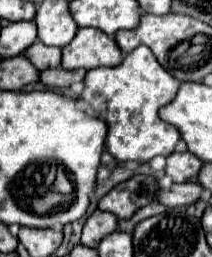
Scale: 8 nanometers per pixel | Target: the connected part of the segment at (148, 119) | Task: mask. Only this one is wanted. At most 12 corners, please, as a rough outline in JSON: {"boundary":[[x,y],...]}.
{"boundary":[[142,45],[90,69],[82,97],[120,161],[170,155],[178,129],[158,109],[178,93]]}

